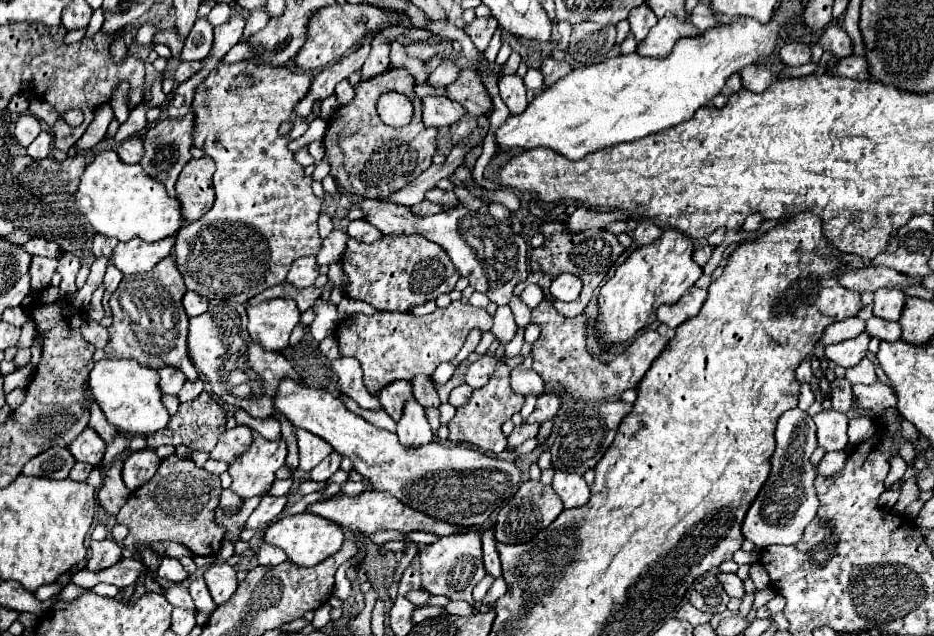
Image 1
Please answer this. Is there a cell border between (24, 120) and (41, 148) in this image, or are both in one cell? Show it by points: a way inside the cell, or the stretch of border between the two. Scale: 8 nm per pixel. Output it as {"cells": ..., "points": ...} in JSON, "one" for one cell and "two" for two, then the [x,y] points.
{"cells":"two","points":[[25,147],[29,146],[37,138],[37,135],[39,135],[39,133],[41,133],[42,131]]}

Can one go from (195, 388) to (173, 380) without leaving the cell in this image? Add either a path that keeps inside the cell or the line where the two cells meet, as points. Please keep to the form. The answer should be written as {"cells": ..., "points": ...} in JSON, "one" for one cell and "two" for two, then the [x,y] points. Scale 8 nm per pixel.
{"cells":"two","points":[[178,396],[179,391],[181,391],[181,389],[183,388],[183,385],[186,383],[186,380]]}

